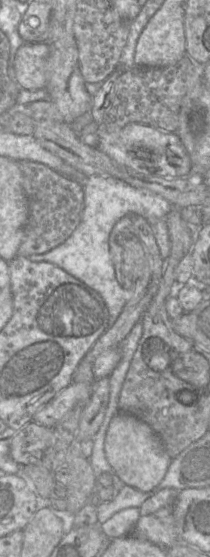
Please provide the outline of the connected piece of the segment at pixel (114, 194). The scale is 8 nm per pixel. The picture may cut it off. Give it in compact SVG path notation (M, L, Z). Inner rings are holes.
M91 175L79 182L84 187L84 211L77 228L59 246L27 258L33 262L52 263L96 290L107 305L112 326L126 305L125 292L116 278L109 250L109 235L113 226L129 213L140 215L147 221L165 219L173 206L149 190L132 187L114 177Z

